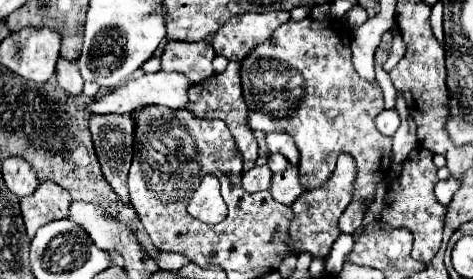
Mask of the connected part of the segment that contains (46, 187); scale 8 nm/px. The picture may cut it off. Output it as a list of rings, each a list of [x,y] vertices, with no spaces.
[[[51,181],[39,183],[33,195],[21,199],[21,215],[27,227],[27,235],[33,237],[37,229],[45,225],[45,221],[67,217],[69,205],[71,205],[69,191],[63,191],[63,187]]]

